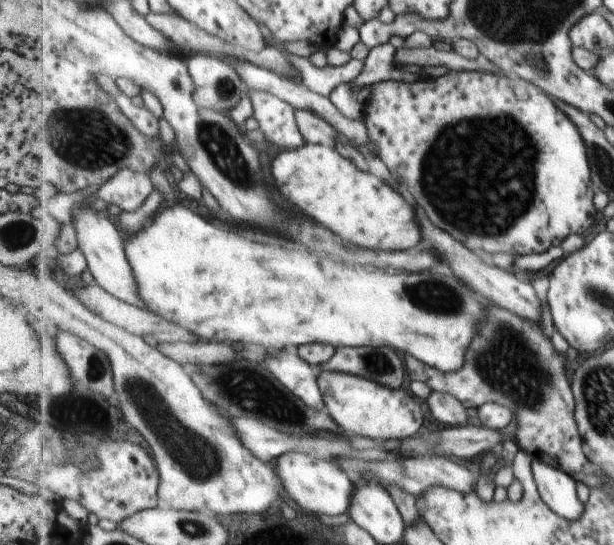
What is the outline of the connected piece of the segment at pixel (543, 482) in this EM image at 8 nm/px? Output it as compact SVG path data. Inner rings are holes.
M536 459L531 463L531 468L542 499L558 515L575 520L583 514L585 504L578 499L578 481L572 475Z

